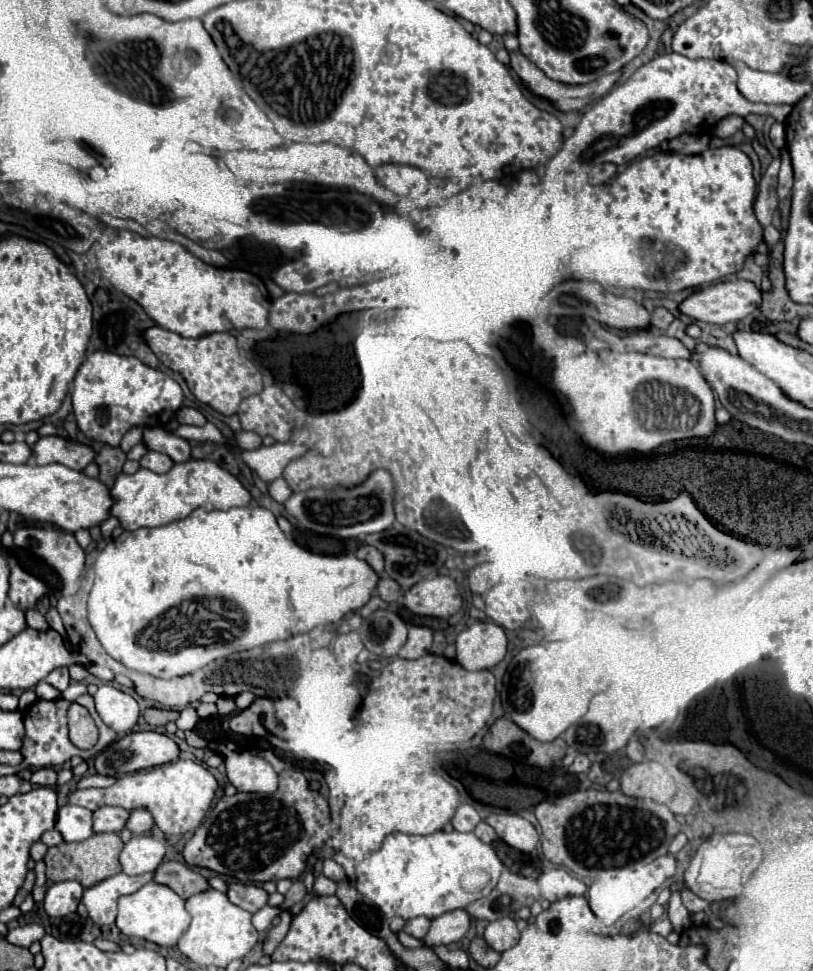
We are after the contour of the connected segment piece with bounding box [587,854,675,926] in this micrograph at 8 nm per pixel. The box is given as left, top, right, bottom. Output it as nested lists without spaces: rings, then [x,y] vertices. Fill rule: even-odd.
[[[667,854],[667,856],[659,856],[657,860],[649,862],[649,864],[641,864],[637,868],[625,868],[621,878],[615,880],[597,880],[589,886],[589,908],[593,910],[593,914],[605,924],[605,926],[613,926],[627,910],[635,908],[639,902],[643,902],[649,894],[653,894],[667,878],[671,878],[675,874],[675,856]]]

